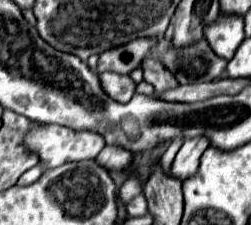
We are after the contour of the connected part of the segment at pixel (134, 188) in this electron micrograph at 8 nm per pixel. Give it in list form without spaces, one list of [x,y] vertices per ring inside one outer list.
[[[128,179],[122,189],[120,189],[120,199],[122,199],[122,205],[126,207],[128,201],[132,201],[136,195],[142,193],[142,187],[140,187],[140,181],[138,179]]]

